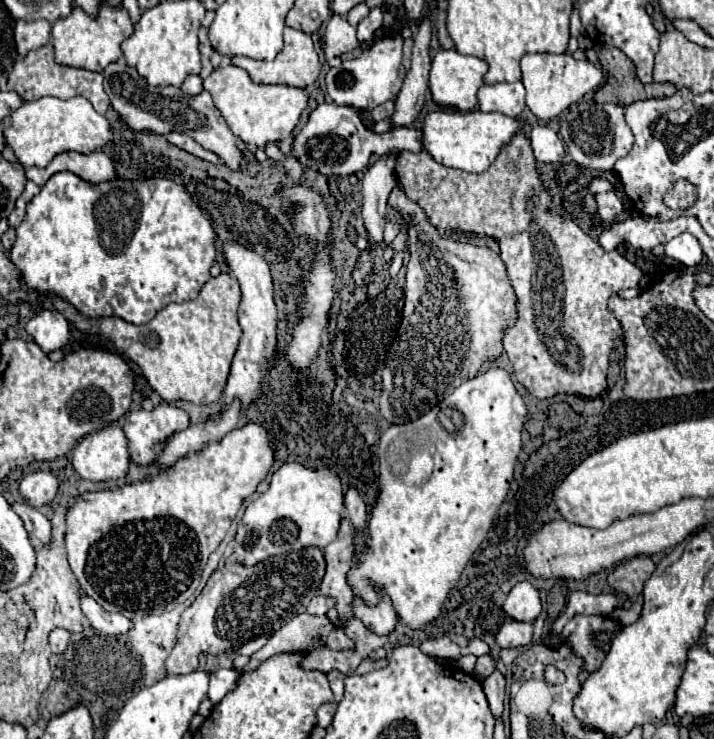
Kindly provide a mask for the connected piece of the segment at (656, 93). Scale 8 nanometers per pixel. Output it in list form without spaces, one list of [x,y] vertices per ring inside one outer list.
[[[608,46],[608,52],[610,52],[610,64],[608,64],[606,84],[594,94],[594,100],[598,104],[614,102],[620,106],[628,106],[638,100],[664,98],[676,92],[676,86],[670,82],[642,84],[636,76],[632,60],[624,52],[620,52],[614,46]]]

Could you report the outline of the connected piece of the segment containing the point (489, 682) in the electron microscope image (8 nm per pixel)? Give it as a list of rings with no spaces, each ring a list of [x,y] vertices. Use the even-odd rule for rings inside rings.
[[[496,670],[492,676],[488,676],[484,682],[484,692],[486,692],[486,698],[490,702],[490,710],[494,714],[494,718],[502,718],[502,712],[504,712],[504,696],[506,696],[506,680],[504,676]]]

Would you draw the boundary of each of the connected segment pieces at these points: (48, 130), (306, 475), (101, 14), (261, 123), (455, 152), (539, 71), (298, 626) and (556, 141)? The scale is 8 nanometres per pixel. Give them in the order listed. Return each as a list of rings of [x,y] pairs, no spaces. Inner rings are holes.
[[[50,96],[36,102],[24,102],[16,112],[2,120],[2,126],[6,144],[14,150],[24,168],[46,168],[50,160],[60,152],[92,154],[114,138],[110,120],[104,114],[98,114],[82,96],[74,96],[68,100]]]
[[[282,464],[270,480],[270,488],[260,494],[244,512],[236,540],[234,556],[242,566],[256,566],[272,556],[284,556],[308,546],[324,550],[336,538],[338,524],[344,512],[344,496],[340,478],[326,470],[308,470],[302,464]]]
[[[100,2],[98,14],[86,14],[78,4],[72,6],[72,12],[52,26],[52,44],[56,50],[56,62],[76,68],[88,68],[92,72],[102,72],[110,62],[116,62],[122,56],[120,44],[134,32],[134,24],[128,16],[128,10],[118,4],[112,6],[108,2]]]
[[[220,66],[206,80],[204,88],[212,94],[234,136],[252,148],[264,148],[268,142],[280,142],[292,136],[302,112],[308,106],[308,94],[302,88],[284,84],[256,84],[250,74],[238,66]]]
[[[438,108],[422,118],[420,142],[424,150],[442,166],[460,168],[464,172],[484,172],[496,158],[496,152],[500,152],[500,148],[520,130],[520,126],[520,120],[498,112],[488,114],[482,110],[460,112],[452,108]]]
[[[526,54],[522,58],[522,84],[526,88],[526,106],[532,114],[542,120],[552,120],[584,94],[598,90],[602,84],[602,70],[570,54]]]
[[[298,614],[294,616],[286,626],[282,626],[276,634],[270,636],[268,644],[258,650],[252,658],[236,655],[233,665],[236,670],[239,666],[244,666],[238,670],[238,674],[254,672],[262,662],[279,653],[292,653],[299,650],[311,651],[312,648],[320,648],[322,640],[326,640],[328,632],[334,626],[326,616],[312,616],[312,614]],[[248,664],[248,666],[246,666]]]
[[[534,126],[530,132],[530,142],[532,142],[532,150],[538,162],[552,164],[552,162],[560,162],[566,156],[564,142],[548,126]]]

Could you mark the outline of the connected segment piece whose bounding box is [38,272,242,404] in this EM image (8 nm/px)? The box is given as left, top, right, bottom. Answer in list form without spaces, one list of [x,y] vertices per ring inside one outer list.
[[[224,272],[216,278],[210,278],[202,286],[198,298],[180,304],[168,304],[148,324],[142,326],[128,324],[120,318],[86,318],[58,296],[46,296],[46,300],[38,302],[42,308],[64,312],[64,316],[68,316],[68,320],[82,332],[102,332],[108,336],[124,358],[140,366],[144,378],[162,400],[186,400],[194,404],[214,404],[222,398],[230,364],[238,348],[238,338],[242,334],[236,318],[238,304],[238,280]]]

